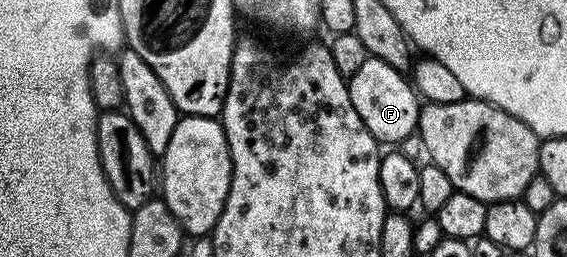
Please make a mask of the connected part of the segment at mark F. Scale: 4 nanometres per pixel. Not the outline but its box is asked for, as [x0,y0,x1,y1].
[348,58,421,145]

